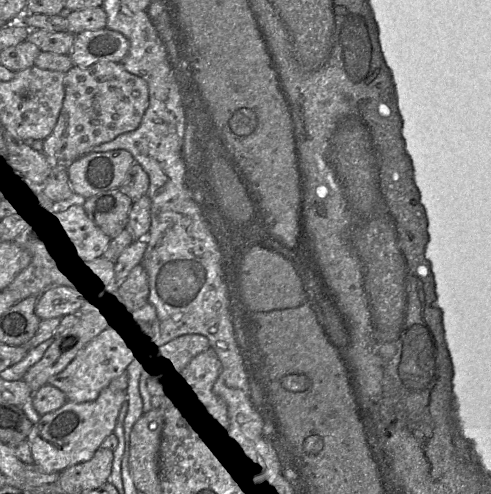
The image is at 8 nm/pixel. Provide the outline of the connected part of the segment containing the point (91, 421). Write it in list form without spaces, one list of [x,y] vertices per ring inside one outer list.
[[[108,386],[92,402],[76,403],[67,400],[59,409],[41,416],[39,421],[33,424],[27,438],[34,459],[33,463],[45,473],[61,473],[68,467],[89,461],[101,447],[105,438],[113,434],[121,406],[125,399],[125,391],[112,390]]]

